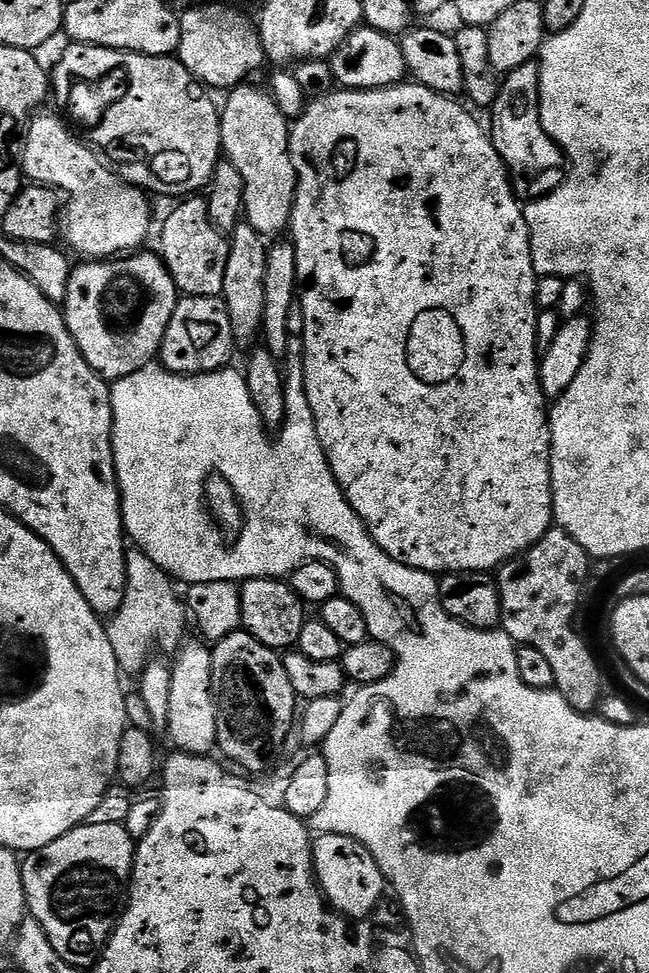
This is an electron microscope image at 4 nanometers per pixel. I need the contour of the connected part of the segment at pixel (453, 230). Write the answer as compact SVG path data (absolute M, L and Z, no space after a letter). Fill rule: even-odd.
M401 82L401 83L398 83L398 84L389 84L389 85L388 85L388 87L386 87L386 88L366 88L366 89L363 89L363 90L329 90L329 91L327 91L327 92L325 92L325 93L323 93L323 94L320 94L320 95L317 95L317 96L316 96L316 97L315 97L315 98L312 98L312 99L309 99L309 100L308 100L308 101L307 101L307 103L305 103L305 106L304 106L304 110L303 110L303 112L302 112L302 113L301 113L301 115L300 115L300 116L299 116L299 117L297 117L297 118L296 118L296 119L295 119L295 120L294 120L294 123L293 123L293 124L292 124L292 125L291 125L291 128L290 128L290 135L289 135L289 137L288 137L288 152L289 152L289 153L290 153L290 155L291 155L291 156L292 156L292 161L293 161L293 162L294 162L294 170L295 170L295 171L296 171L296 196L295 196L295 197L294 197L294 198L293 198L293 199L292 199L292 218L291 218L291 221L290 221L290 239L291 239L291 242L292 242L292 244L293 244L293 246L294 246L294 247L295 247L295 248L296 248L296 261L297 261L297 262L298 262L298 281L299 281L299 283L300 283L300 284L301 284L301 285L303 285L303 288L302 288L302 295L301 295L301 296L300 296L300 297L299 297L299 300L298 300L298 302L299 302L299 304L300 304L300 305L301 305L301 306L302 306L302 314L303 314L303 315L304 315L304 334L303 334L303 337L302 337L302 339L303 339L303 341L304 341L304 351L303 351L303 353L302 353L302 355L303 355L303 358L304 358L304 389L305 389L305 390L306 390L306 398L307 398L307 399L308 399L308 401L309 401L309 402L310 402L310 410L311 410L311 411L312 411L312 417L313 417L313 418L314 418L314 422L315 422L315 423L316 423L316 429L317 429L317 430L318 430L318 438L319 438L319 439L320 439L320 445L321 445L321 446L322 446L322 450L323 450L323 451L324 451L324 453L325 453L325 454L326 454L326 458L327 458L327 459L328 459L328 461L329 461L329 462L330 462L330 470L331 470L331 471L332 471L332 473L333 473L333 474L334 474L334 478L335 478L335 479L336 479L336 481L337 481L337 482L338 482L338 486L339 486L339 487L340 487L340 489L342 489L342 491L343 491L343 492L344 492L344 496L345 496L345 498L347 498L347 499L348 499L348 504L349 504L349 505L350 505L350 507L352 507L352 508L353 508L353 510L355 510L355 511L356 511L356 513L357 513L357 514L358 514L358 518L362 518L362 522L363 522L363 523L364 523L364 525L365 525L365 526L366 526L366 530L367 530L367 531L368 531L368 532L369 532L369 534L371 534L371 535L372 535L372 541L374 541L374 543L376 543L376 544L377 544L377 545L378 545L378 547L379 547L379 548L381 548L381 549L382 549L382 551L384 551L384 552L385 552L385 553L386 553L386 554L390 554L390 558L391 558L391 559L392 559L392 560L397 560L397 561L398 561L398 562L402 562L402 563L403 563L403 564L405 564L405 565L406 565L406 566L410 566L410 567L411 567L411 568L417 568L417 569L418 569L418 570L422 570L422 571L423 571L423 572L430 572L430 573L433 573L433 574L443 574L443 573L446 573L446 572L486 572L486 573L491 573L491 572L492 572L492 571L493 571L493 570L496 570L496 569L499 569L499 567L500 567L500 565L502 565L502 564L507 564L507 563L508 563L508 561L509 561L509 560L512 560L512 559L514 559L514 558L515 558L515 556L518 556L518 555L521 555L521 554L524 554L524 553L527 553L527 551L528 551L528 549L530 549L530 548L533 548L533 547L534 547L534 546L535 546L535 545L536 545L536 543L538 543L538 542L539 542L539 540L541 540L541 539L542 539L542 537L544 537L544 536L545 536L545 534L546 534L546 533L548 533L548 529L549 529L549 528L551 528L551 527L553 527L553 524L554 524L554 517L553 517L553 515L552 515L552 439L551 439L551 438L550 438L550 430L549 430L549 429L548 429L548 418L549 418L549 413L548 413L548 412L547 412L547 411L546 411L546 404L545 404L545 408L544 408L544 403L546 403L546 397L545 397L545 395L544 395L544 391L543 391L543 390L542 390L542 386L541 386L541 385L540 385L540 365L539 365L539 363L538 363L538 351L537 351L537 349L536 349L536 340L535 340L535 334L536 334L536 317L537 317L537 313L538 313L538 309L537 309L537 306L536 306L536 282L537 282L537 279L538 279L538 277L537 277L537 275L536 275L536 271L535 271L535 270L534 270L534 266L533 266L533 265L532 265L532 247L531 247L531 246L530 246L530 242L529 242L529 241L528 241L528 223L527 223L527 222L526 222L526 218L525 218L525 217L524 217L524 209L523 209L523 207L522 207L522 204L521 204L521 201L520 201L520 200L519 200L519 199L518 199L518 197L517 197L517 195L516 195L516 193L515 193L515 192L513 192L513 191L512 191L512 181L511 181L511 179L510 179L510 177L509 177L509 174L508 174L508 169L507 169L507 168L505 168L505 166L504 166L504 163L503 163L503 162L502 162L502 158L501 158L501 157L500 157L500 155L499 155L499 154L498 154L498 150L494 150L494 146L493 146L493 145L492 145L492 137L491 137L491 135L489 135L489 133L488 133L488 132L487 132L487 131L486 131L486 128L485 128L485 125L484 125L484 128L483 128L483 126L482 126L482 125L480 125L480 124L479 124L479 122L478 122L478 121L476 121L476 120L475 120L475 118L474 118L474 117L472 117L472 116L471 116L471 114L470 114L470 113L468 113L468 112L467 112L467 110L466 110L466 109L464 109L464 108L463 108L463 106L462 106L462 105L460 105L460 104L459 104L459 103L460 103L460 102L461 102L461 101L460 101L460 100L459 100L459 99L456 99L456 98L453 98L453 97L451 97L451 96L443 96L443 95L442 95L442 93L441 93L441 92L435 92L435 91L434 91L434 90L430 90L430 89L429 89L429 88L427 88L427 87L426 87L426 86L422 86L422 85L421 85L421 84L418 84L418 83L415 83L415 82Z

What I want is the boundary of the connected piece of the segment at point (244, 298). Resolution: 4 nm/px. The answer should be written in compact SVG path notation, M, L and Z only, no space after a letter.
M240 222L230 233L228 241L228 257L226 258L226 282L224 283L223 301L230 314L232 339L237 345L251 345L252 339L262 332L262 310L266 302L266 258L268 248L265 237L260 235L254 226Z

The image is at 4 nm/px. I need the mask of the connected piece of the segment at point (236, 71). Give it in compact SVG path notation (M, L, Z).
M222 4L198 6L185 13L182 12L180 29L182 30L182 35L179 38L179 50L176 53L177 59L183 62L183 65L190 70L192 76L196 77L197 80L207 87L213 89L224 88L223 90L237 87L249 77L247 75L251 71L256 71L267 61L255 21L253 19L251 21L244 13Z

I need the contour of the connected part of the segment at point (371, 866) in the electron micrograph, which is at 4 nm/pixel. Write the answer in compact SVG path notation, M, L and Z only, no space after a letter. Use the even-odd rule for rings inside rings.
M321 833L313 841L313 871L329 905L347 919L369 919L385 897L388 883L381 868L363 844L348 835Z

